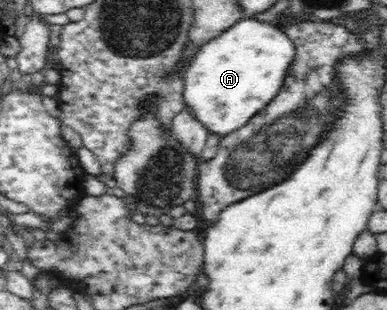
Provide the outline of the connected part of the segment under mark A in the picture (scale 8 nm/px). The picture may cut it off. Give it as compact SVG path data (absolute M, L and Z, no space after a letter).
M239 20L198 50L183 78L183 103L210 134L227 136L245 126L279 94L295 60L295 46L277 23Z

